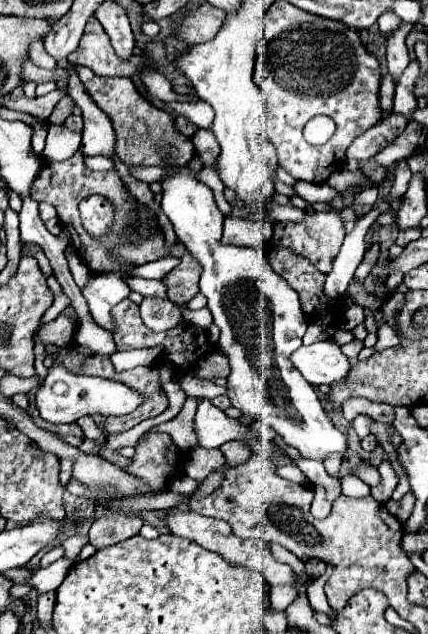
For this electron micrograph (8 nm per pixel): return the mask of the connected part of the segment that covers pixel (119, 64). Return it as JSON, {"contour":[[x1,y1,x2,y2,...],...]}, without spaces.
{"contour":[[91,18,89,26,85,26,85,36,81,40,81,46,73,54,69,54,69,62,87,66,95,74,109,78,117,78,117,76,131,78,133,74,141,72,143,66,145,68,149,66,147,56,133,56,129,62,123,62,113,52,109,36,95,18]]}

